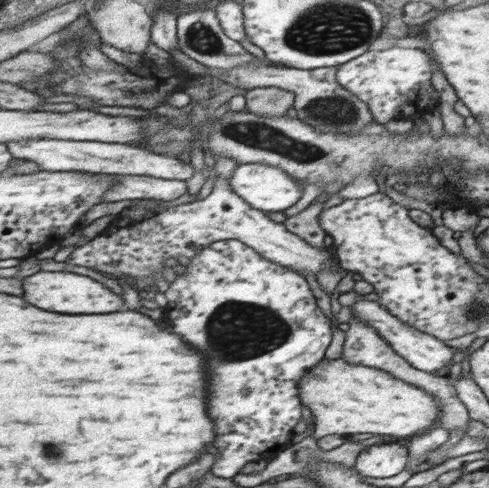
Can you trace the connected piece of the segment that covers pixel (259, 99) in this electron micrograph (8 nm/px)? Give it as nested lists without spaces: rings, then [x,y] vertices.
[[[257,88],[246,94],[246,108],[261,115],[286,115],[294,106],[297,96],[295,92],[283,88]]]

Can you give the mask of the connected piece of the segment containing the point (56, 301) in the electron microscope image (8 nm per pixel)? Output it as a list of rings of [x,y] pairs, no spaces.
[[[38,272],[24,280],[26,298],[44,310],[54,310],[62,314],[110,314],[118,310],[126,310],[126,302],[122,295],[115,294],[94,278],[74,274],[74,272]]]

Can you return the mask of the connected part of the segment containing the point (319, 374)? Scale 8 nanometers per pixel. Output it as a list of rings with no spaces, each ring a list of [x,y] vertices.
[[[347,358],[325,360],[318,370],[302,382],[302,402],[313,412],[316,438],[340,434],[382,434],[394,438],[410,438],[428,432],[436,420],[436,404],[432,396],[392,376],[387,370],[353,365]]]

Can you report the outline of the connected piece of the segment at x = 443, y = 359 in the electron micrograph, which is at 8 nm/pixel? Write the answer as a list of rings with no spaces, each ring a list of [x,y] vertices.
[[[358,300],[354,304],[358,320],[366,326],[375,328],[375,331],[404,359],[418,370],[432,373],[440,369],[450,369],[459,357],[439,338],[431,334],[423,333],[421,330],[402,322],[394,316],[386,307],[378,301]]]

